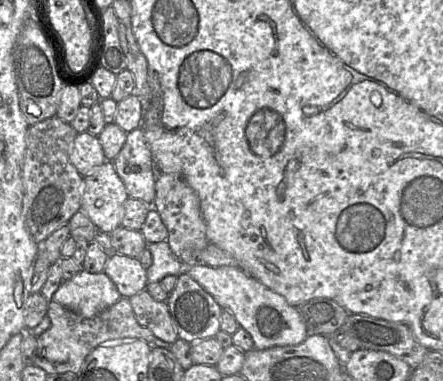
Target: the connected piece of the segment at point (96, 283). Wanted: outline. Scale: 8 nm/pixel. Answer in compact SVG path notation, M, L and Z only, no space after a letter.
M81 270L70 280L61 283L54 293L52 300L85 318L92 318L114 305L121 297L117 287L104 271L100 273L89 273Z

